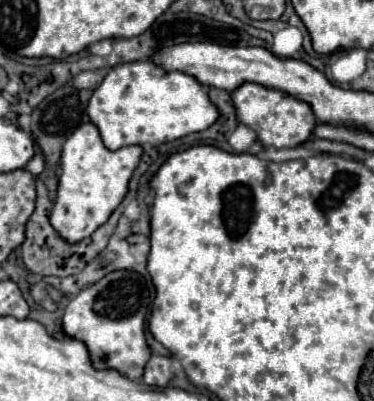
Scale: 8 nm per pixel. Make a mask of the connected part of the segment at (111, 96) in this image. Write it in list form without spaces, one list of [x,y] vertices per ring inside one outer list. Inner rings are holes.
[[[132,61],[112,67],[94,89],[86,111],[110,151],[124,145],[160,145],[174,141],[204,131],[218,119],[218,111],[210,103],[206,89],[194,77],[180,71],[164,71],[150,61]]]

